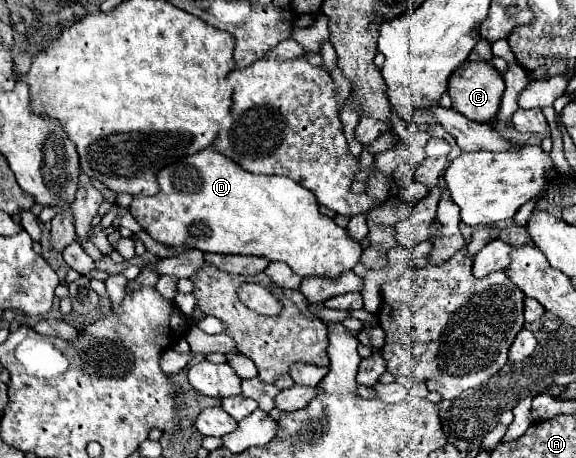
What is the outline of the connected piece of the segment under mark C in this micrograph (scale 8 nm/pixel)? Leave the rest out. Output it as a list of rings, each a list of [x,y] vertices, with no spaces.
[[[467,60],[463,66],[459,66],[459,70],[451,74],[449,86],[447,86],[447,94],[453,100],[453,110],[477,122],[491,122],[495,118],[501,104],[503,90],[505,90],[505,84],[503,84],[501,72],[491,62],[481,62],[481,60]]]

